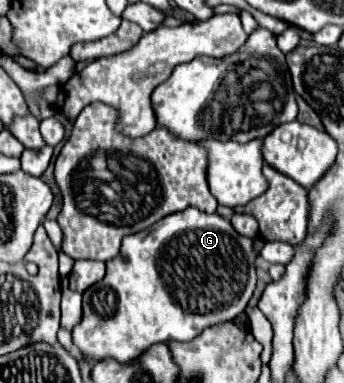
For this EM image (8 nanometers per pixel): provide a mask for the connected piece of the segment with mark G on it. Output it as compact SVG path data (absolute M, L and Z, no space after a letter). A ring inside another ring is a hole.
M187 207L185 211L177 211L165 219L159 219L157 223L153 223L153 227L145 229L145 231L139 231L139 233L133 233L133 235L125 235L125 239L121 241L121 249L119 249L119 255L113 257L111 261L107 261L107 273L101 281L97 281L95 285L91 285L85 293L83 293L83 321L73 329L73 343L83 351L83 355L87 359L107 359L107 357L113 357L117 359L119 363L127 363L131 359L135 359L137 355L141 355L147 347L151 347L153 343L167 343L171 339L177 339L177 341L189 341L193 337L197 337L205 327L211 327L211 325L217 325L217 323L225 323L225 321L231 321L235 319L237 315L241 315L253 295L253 289L255 289L255 251L253 251L253 239L245 239L243 235L237 235L237 231L233 231L231 223L227 219L223 219L221 215L217 213L203 213L199 211L197 207Z

